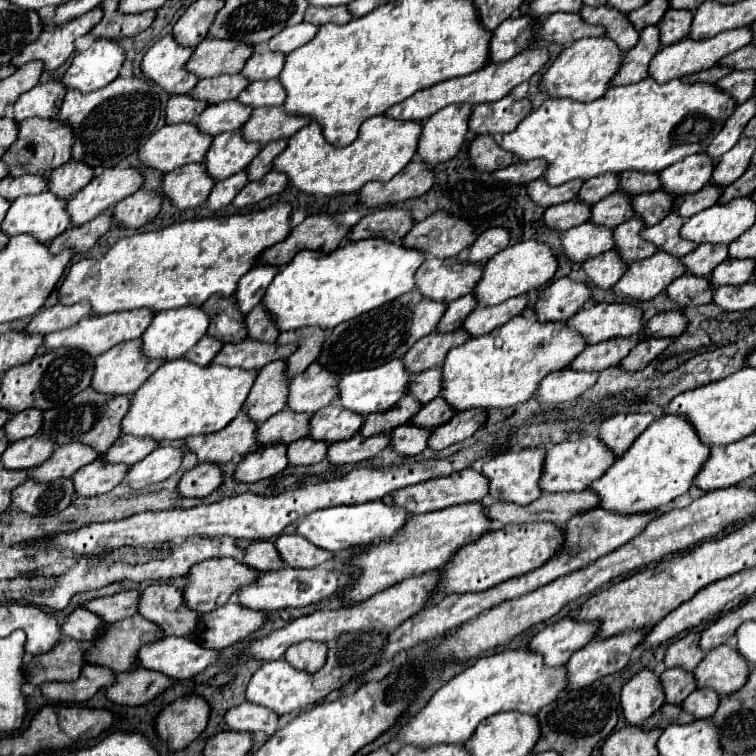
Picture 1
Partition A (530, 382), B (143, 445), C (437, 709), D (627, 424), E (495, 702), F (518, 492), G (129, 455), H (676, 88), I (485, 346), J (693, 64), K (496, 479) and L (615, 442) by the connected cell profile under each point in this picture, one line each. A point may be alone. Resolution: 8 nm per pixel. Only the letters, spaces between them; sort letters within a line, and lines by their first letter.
A I
B G
C E
D L
F K
H
J

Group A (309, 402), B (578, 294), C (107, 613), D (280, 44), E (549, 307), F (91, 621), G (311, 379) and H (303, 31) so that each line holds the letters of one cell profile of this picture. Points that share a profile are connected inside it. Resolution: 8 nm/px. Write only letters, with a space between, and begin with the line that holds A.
A G
B E
C
D H
F

